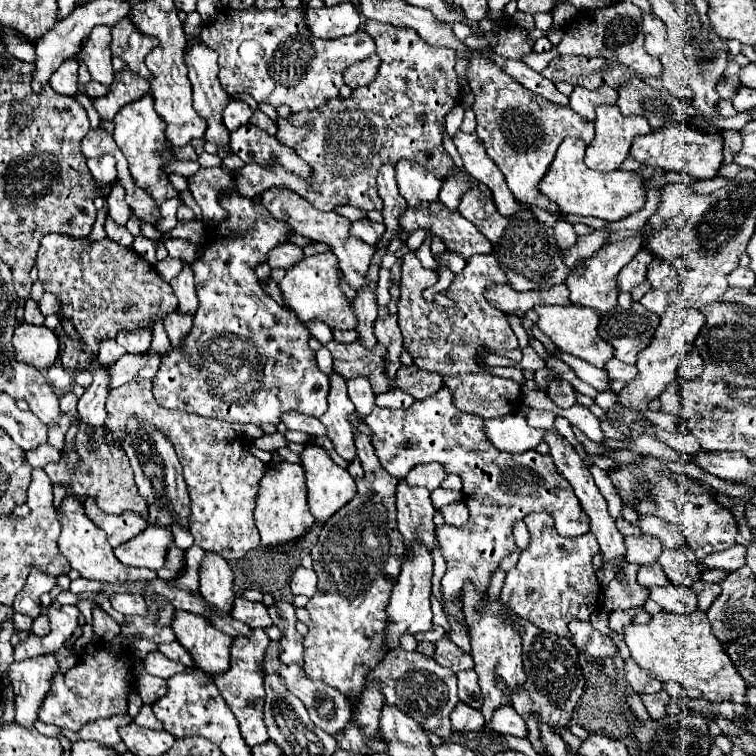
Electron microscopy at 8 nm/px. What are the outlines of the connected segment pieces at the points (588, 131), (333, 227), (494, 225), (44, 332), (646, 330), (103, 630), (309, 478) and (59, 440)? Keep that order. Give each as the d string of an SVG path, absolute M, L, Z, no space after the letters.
M507 27L507 29L499 29L495 37L497 37L495 45L487 45L473 51L473 57L469 59L469 67L465 75L475 99L473 111L477 117L477 135L481 137L489 159L505 175L505 181L517 201L525 201L535 207L557 213L559 207L551 203L543 193L539 193L537 183L547 173L561 141L565 137L577 137L591 143L595 135L595 123L585 121L579 113L575 113L569 107L553 105L545 97L531 93L519 81L509 77L503 69L497 69L497 65L493 65L493 61L485 57L485 53L489 51L509 59L527 57L529 53L533 53L533 39L529 39L529 29Z
M273 187L261 193L261 205L265 205L265 209L269 209L269 213L273 213L273 217L277 217L279 221L285 221L287 225L293 225L295 233L301 233L307 239L319 241L319 243L327 243L331 247L331 251L337 255L339 259L339 267L345 273L347 283L355 289L361 291L367 287L367 273L369 273L369 265L377 253L375 245L369 245L357 237L353 237L349 233L351 221L337 215L335 211L319 211L315 209L309 201L305 201L303 197L297 197L297 193L293 193L287 187Z
M471 185L469 191L461 197L457 211L469 219L493 245L493 255L497 257L501 269L509 277L509 285L517 291L529 289L551 289L553 285L563 285L569 275L577 273L575 267L567 267L563 259L563 249L557 245L555 231L551 225L541 223L531 209L521 209L513 217L503 217L497 213L493 201L489 201L477 185Z
M21 323L11 339L15 347L15 357L21 363L33 365L35 369L49 369L59 357L59 341L55 331L43 325Z
M635 301L629 309L615 307L601 315L597 331L601 339L611 343L613 355L619 361L635 365L637 353L649 345L657 325L659 317Z
M93 609L93 633L103 641L113 641L121 637L121 627L101 609Z
M315 441L305 443L305 449L299 453L299 457L301 457L301 465L305 469L305 481L307 481L307 489L309 489L309 509L317 521L327 521L335 511L339 511L345 503L349 503L355 497L355 493L357 493L355 479L349 475L347 469L335 465L333 459L329 457L329 453Z
M61 417L59 425L49 425L49 445L63 451L63 437L65 437L65 431L67 431L69 423L71 421L67 417Z

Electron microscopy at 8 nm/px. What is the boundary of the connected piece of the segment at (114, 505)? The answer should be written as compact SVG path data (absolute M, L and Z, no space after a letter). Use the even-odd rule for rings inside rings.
M81 421L77 439L75 439L75 449L81 455L81 463L75 471L69 471L63 463L49 463L45 467L45 473L51 477L53 483L65 483L77 497L95 497L97 505L105 509L105 513L123 513L123 511L135 511L147 519L147 503L137 495L135 483L133 483L133 471L129 465L129 459L121 447L113 447L105 441L105 429L95 429L93 433L89 427ZM89 437L95 439L95 447L89 447Z

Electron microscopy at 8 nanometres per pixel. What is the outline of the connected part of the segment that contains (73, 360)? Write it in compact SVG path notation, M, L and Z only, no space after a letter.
M49 233L41 239L35 265L45 293L53 293L61 301L59 321L71 321L77 331L77 341L67 333L59 337L63 345L61 365L71 373L89 369L101 341L115 339L121 331L153 327L155 319L165 319L177 311L177 297L171 285L159 277L157 269L133 249L121 247L111 239L91 243L65 237L63 233Z

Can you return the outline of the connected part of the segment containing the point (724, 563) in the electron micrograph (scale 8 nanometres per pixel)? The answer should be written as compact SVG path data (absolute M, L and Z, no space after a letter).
M735 545L723 553L713 553L705 559L701 559L701 563L707 569L725 569L725 571L737 571L739 567L743 567L747 563L747 547L745 545Z

